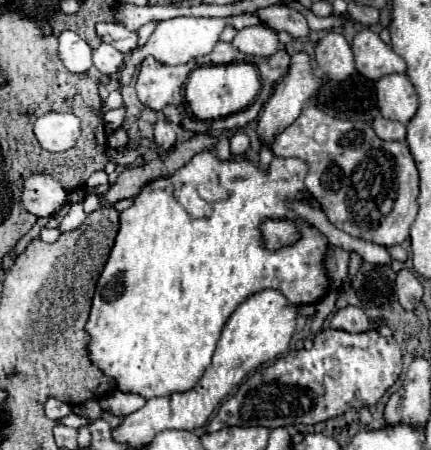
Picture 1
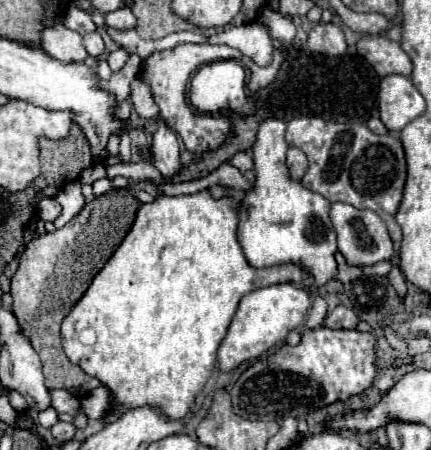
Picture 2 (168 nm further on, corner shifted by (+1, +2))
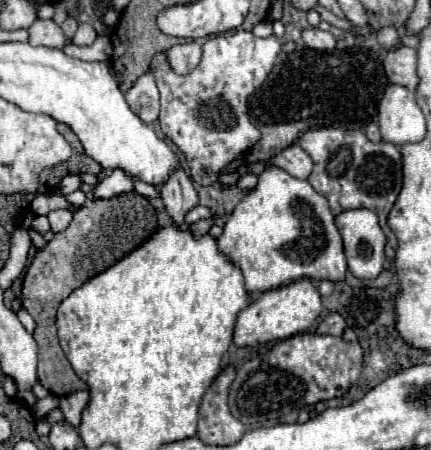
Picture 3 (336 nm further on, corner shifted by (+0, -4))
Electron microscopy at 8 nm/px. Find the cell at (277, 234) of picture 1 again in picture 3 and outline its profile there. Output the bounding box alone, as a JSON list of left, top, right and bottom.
[218,163,346,293]

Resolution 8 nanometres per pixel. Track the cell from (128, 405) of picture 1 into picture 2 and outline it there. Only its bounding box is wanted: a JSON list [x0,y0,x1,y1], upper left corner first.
[81,385,113,419]

